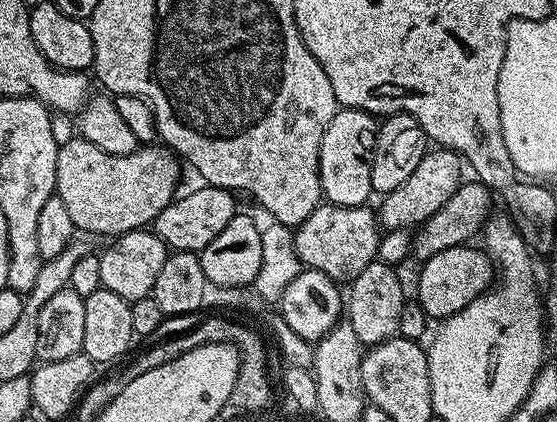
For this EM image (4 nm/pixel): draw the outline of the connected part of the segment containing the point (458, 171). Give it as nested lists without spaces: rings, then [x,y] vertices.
[[[431,149],[425,157],[421,157],[421,162],[417,169],[413,169],[407,180],[402,185],[397,185],[389,194],[382,196],[378,200],[377,219],[387,231],[402,231],[404,229],[415,229],[427,222],[453,193],[457,193],[459,184],[464,178],[464,168],[461,166],[460,156],[454,151],[446,149]]]

